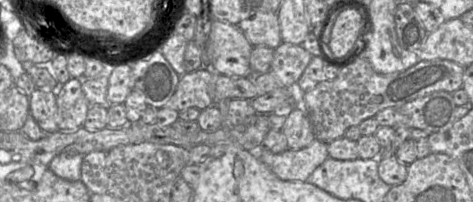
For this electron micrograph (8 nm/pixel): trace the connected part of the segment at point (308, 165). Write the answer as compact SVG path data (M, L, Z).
M317 139L301 149L273 153L260 147L255 152L274 175L286 181L307 181L312 172L329 157L327 144Z

